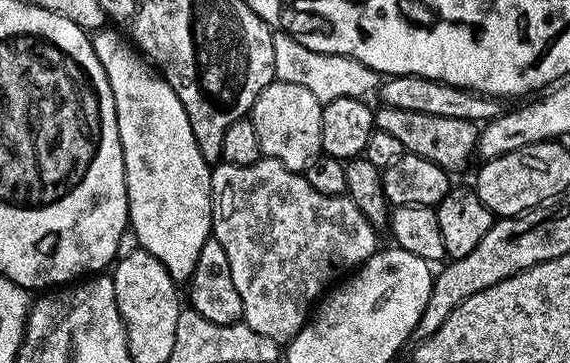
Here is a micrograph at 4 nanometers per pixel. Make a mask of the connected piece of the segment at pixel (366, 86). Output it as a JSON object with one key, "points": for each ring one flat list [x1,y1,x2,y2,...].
{"points":[[282,31,272,32,273,67,275,80,285,83,301,83,308,91,313,91,317,99,324,103,333,99,353,99,354,97,370,98,381,84,381,74,373,67,345,55,333,55,321,51,309,51,297,43,289,34]]}

